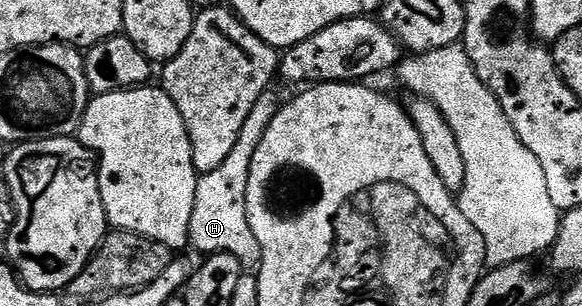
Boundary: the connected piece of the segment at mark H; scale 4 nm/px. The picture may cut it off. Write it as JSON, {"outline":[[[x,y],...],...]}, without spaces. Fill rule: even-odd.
{"outline":[[[273,89],[265,90],[260,96],[260,100],[256,100],[252,112],[248,112],[248,120],[244,120],[244,128],[240,128],[240,137],[236,139],[236,144],[232,148],[228,160],[224,160],[224,164],[220,164],[220,168],[216,168],[208,176],[210,186],[199,184],[196,188],[196,204],[192,208],[189,245],[191,247],[195,246],[200,252],[199,255],[231,254],[236,256],[236,260],[244,268],[254,268],[259,265],[261,244],[252,234],[252,229],[248,226],[248,217],[245,216],[247,211],[248,172],[252,168],[252,156],[256,156],[256,148],[260,148],[260,140],[264,140],[264,132],[268,132],[268,124],[272,124],[272,120],[280,109],[280,101],[278,102],[274,93]]]}

